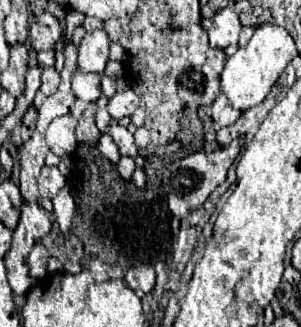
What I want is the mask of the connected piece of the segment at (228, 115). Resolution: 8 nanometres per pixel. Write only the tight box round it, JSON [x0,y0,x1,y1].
[211,93,239,129]

